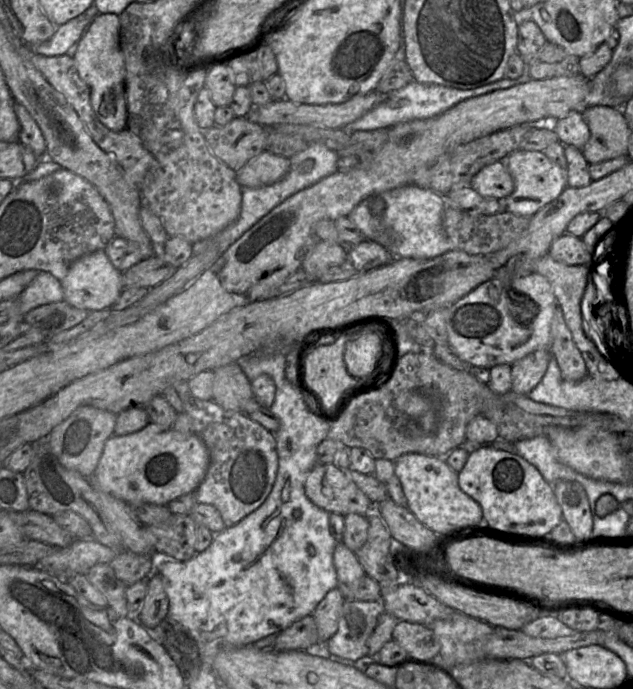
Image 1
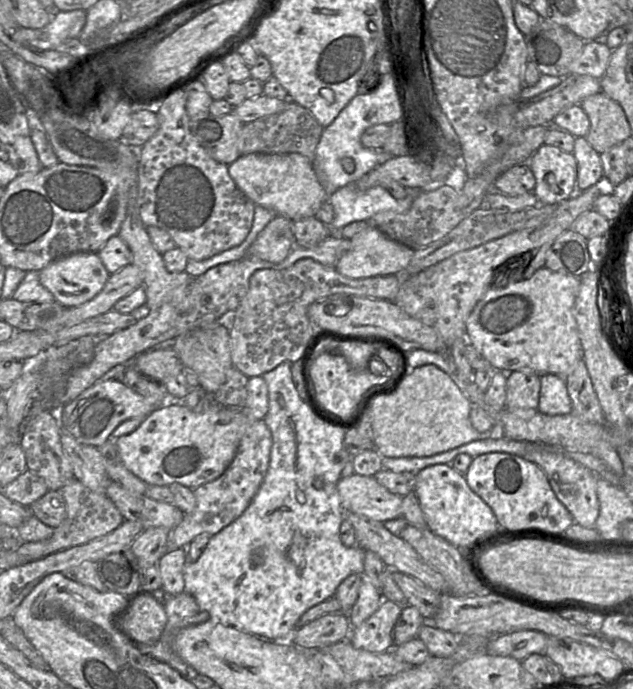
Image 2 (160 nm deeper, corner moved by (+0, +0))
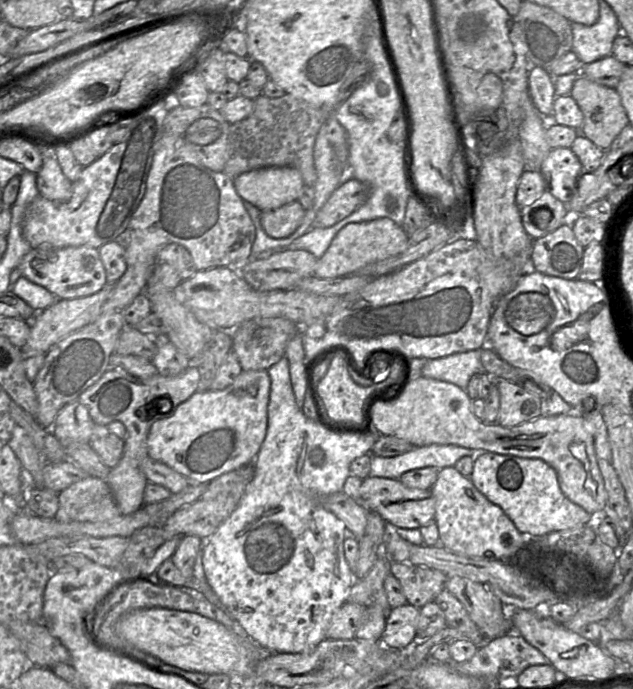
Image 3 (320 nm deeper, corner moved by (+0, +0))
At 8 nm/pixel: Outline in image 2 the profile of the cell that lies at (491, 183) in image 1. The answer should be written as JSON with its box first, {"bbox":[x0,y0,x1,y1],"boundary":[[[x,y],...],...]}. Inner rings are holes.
{"bbox":[493,163,535,196],"boundary":[[[521,163],[503,172],[494,181],[493,189],[507,196],[518,196],[533,193],[535,183],[535,176],[528,163]]]}

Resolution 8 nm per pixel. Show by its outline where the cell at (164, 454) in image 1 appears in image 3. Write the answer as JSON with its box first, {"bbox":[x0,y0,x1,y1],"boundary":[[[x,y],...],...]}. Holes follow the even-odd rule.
{"bbox":[147,370,270,483],"boundary":[[[242,370],[234,382],[223,390],[197,391],[180,404],[171,417],[152,424],[147,438],[148,456],[168,465],[189,481],[201,483],[209,483],[222,474],[253,463],[267,432],[270,386],[267,370]]]}

